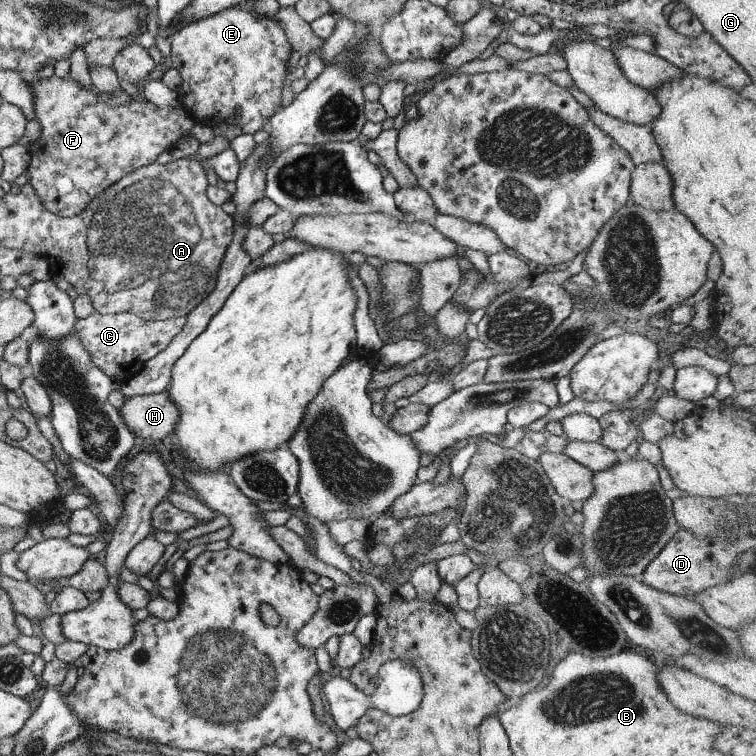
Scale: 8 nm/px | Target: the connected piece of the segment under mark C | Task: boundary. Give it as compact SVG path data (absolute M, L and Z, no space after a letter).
M93 310L85 319L75 322L73 332L80 337L93 363L120 385L131 376L137 375L145 362L168 348L170 341L184 328L187 318L188 316L183 316L165 321L151 321L134 313L101 315Z

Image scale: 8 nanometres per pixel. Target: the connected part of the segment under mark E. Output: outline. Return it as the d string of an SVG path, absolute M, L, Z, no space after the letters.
M232 7L219 13L195 20L172 34L171 66L182 78L180 106L196 123L219 125L234 120L244 134L263 130L271 116L282 110L286 71L293 48L285 35L284 27L274 18L259 16L256 12Z

